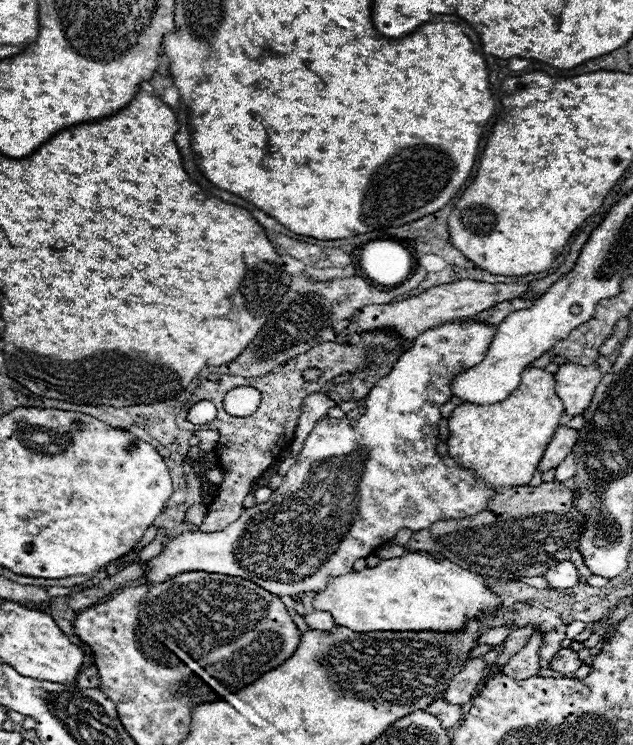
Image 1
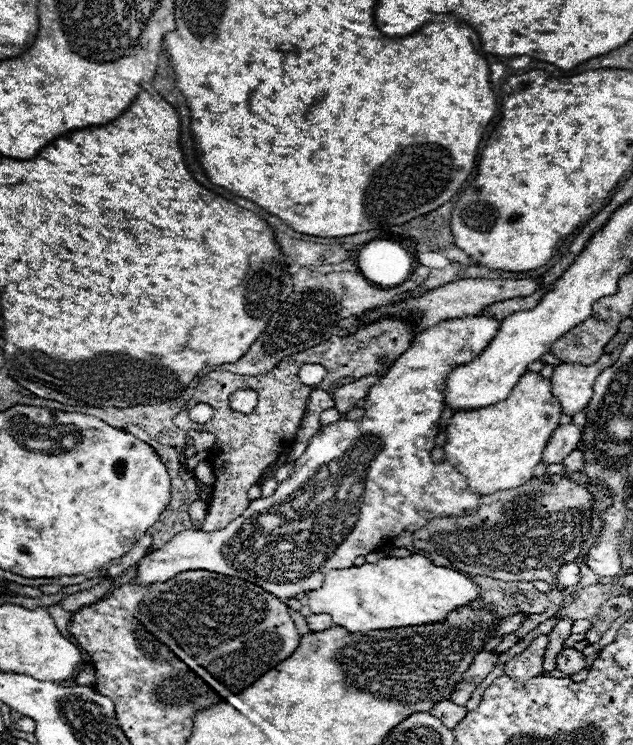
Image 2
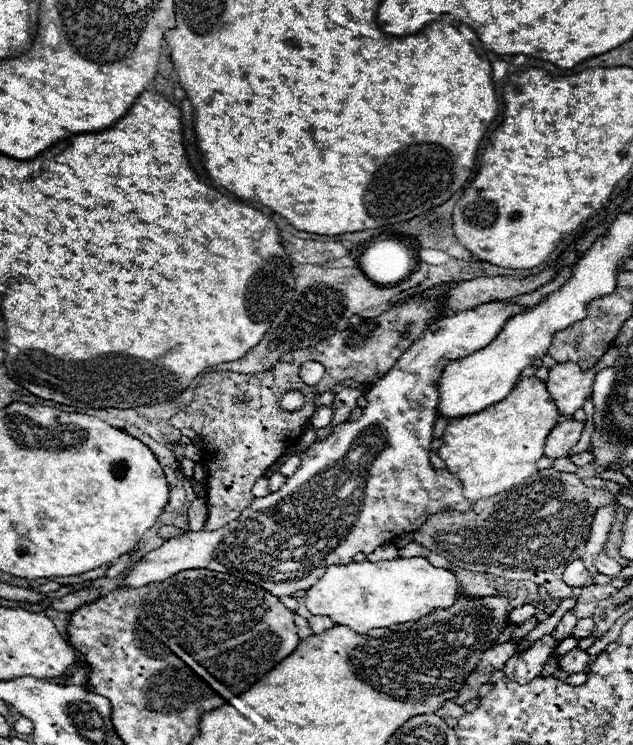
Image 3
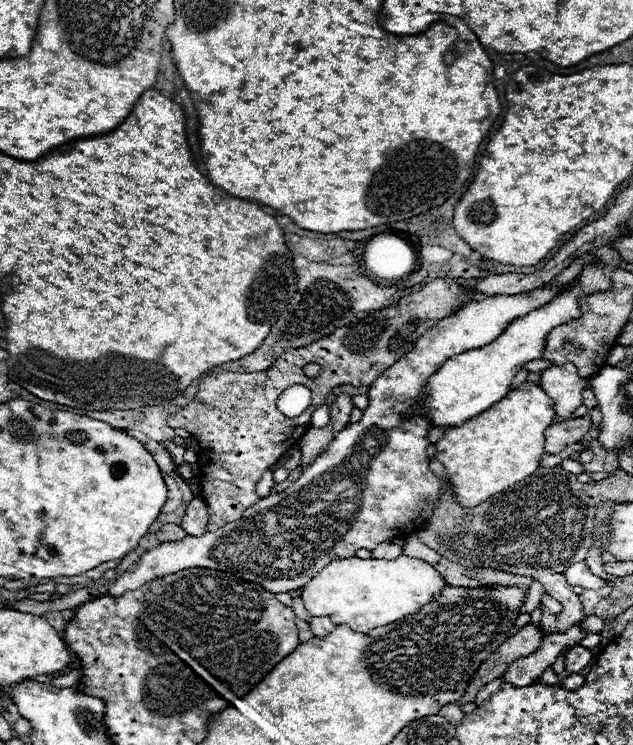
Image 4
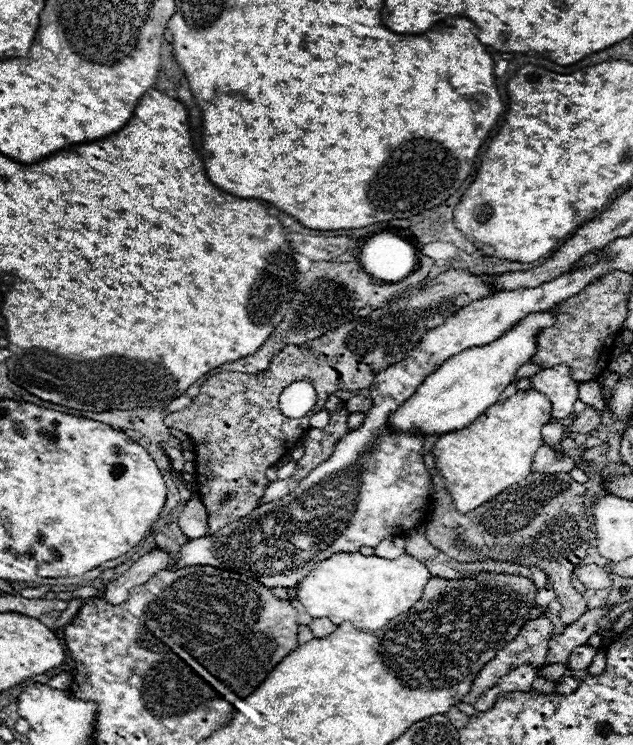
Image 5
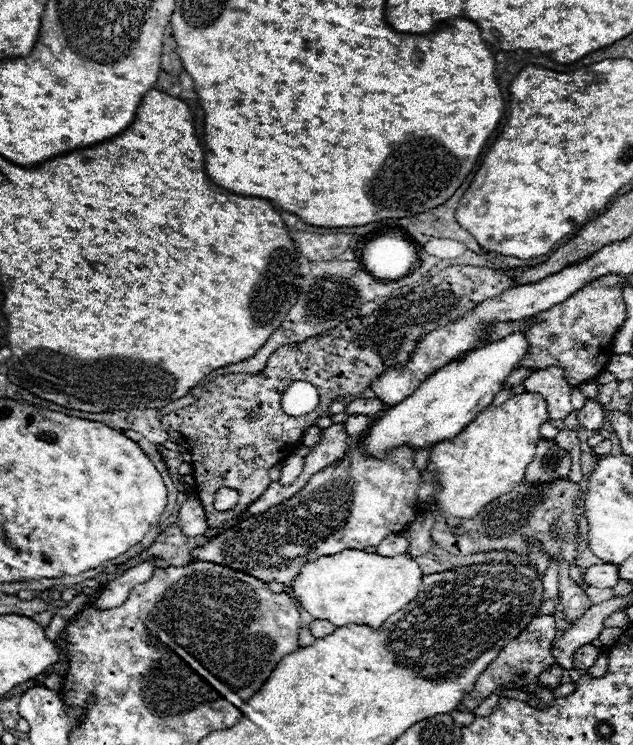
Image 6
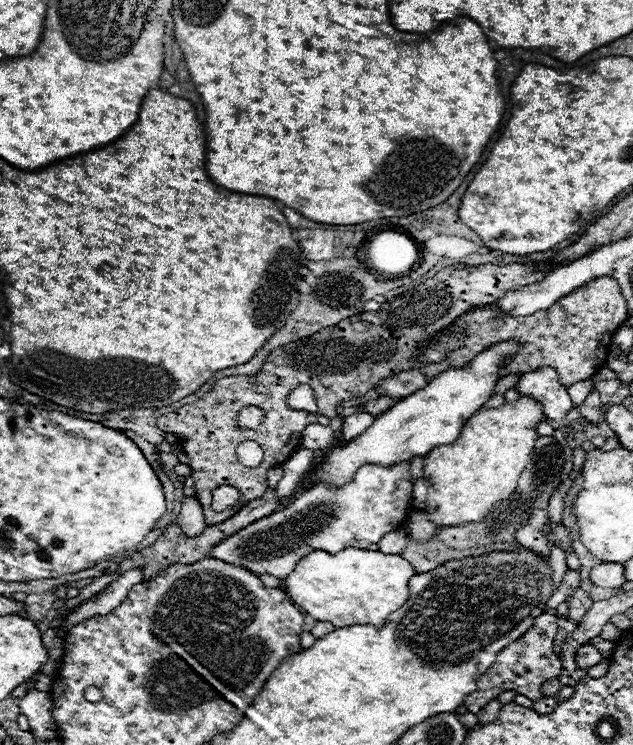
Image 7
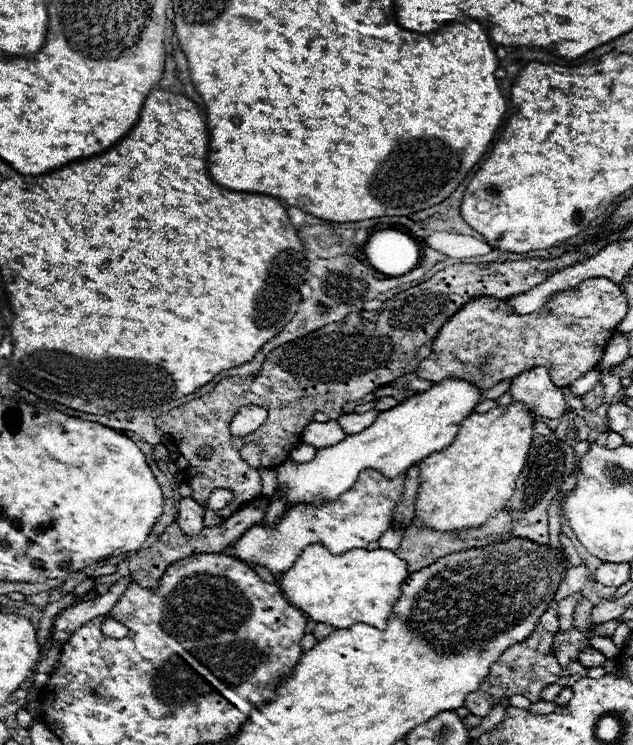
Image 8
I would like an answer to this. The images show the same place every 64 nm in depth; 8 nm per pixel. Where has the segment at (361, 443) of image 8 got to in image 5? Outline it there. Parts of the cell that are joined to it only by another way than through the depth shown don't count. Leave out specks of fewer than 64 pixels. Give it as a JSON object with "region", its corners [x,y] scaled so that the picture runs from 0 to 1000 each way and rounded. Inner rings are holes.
{"region":[[[875,413],[869,419],[847,419],[844,424],[831,424],[821,430],[806,446],[793,448],[780,462],[768,462],[768,467],[739,467],[724,478],[714,478],[692,494],[692,499],[679,502],[657,523],[657,532],[641,537],[622,553],[613,566],[616,574],[626,580],[651,580],[654,574],[667,577],[670,583],[708,583],[739,572],[755,556],[787,540],[787,532],[799,523],[799,518],[815,505],[818,494],[847,475],[847,454],[850,446],[869,440],[878,432]]]}

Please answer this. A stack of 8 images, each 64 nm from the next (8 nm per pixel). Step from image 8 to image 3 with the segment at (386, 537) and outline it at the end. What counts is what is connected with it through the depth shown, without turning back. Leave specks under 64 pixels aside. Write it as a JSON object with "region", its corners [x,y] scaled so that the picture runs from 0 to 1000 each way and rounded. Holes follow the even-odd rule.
{"region":[[[607,730],[607,733],[594,736],[588,744],[581,744],[578,752],[597,754],[597,752],[616,752],[616,749],[626,749],[626,746],[629,746],[629,736],[619,733],[619,730]]]}

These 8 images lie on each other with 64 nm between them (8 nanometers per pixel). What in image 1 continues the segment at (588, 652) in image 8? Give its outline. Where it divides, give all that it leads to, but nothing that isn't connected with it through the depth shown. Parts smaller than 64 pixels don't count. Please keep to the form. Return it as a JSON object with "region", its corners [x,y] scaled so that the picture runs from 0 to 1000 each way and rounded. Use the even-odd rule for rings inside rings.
{"region":[[[888,870],[878,875],[875,886],[869,886],[869,899],[888,902],[888,905],[904,905],[916,897],[919,886],[913,883],[913,878],[904,870]]]}

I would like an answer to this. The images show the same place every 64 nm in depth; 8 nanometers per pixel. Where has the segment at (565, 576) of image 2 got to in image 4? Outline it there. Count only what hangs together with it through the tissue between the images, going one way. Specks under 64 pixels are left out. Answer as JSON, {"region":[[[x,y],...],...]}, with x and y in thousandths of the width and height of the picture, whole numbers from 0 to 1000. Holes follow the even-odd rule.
{"region":[[[907,754],[894,762],[894,779],[904,787],[919,787],[919,789],[951,789],[957,781],[932,768],[932,762],[923,754]]]}

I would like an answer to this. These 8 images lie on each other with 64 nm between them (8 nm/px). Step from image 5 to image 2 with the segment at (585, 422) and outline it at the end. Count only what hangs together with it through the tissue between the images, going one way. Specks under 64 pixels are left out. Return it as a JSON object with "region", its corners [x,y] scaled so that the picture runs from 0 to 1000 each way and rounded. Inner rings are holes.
{"region":[[[885,569],[875,577],[875,585],[869,585],[869,596],[863,596],[863,607],[856,620],[859,623],[882,623],[888,620],[904,604],[910,604],[916,593],[919,577],[910,569]]]}

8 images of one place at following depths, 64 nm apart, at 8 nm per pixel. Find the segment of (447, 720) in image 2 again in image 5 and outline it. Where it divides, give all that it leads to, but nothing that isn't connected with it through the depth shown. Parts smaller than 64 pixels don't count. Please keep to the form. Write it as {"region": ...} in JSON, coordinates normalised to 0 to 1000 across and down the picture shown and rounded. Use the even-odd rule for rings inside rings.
{"region":[[[717,948],[717,950],[711,950],[711,956],[705,956],[705,961],[708,961],[708,966],[711,966],[720,977],[733,977],[733,974],[739,972],[739,961],[736,961],[736,958],[730,958],[720,948]]]}

